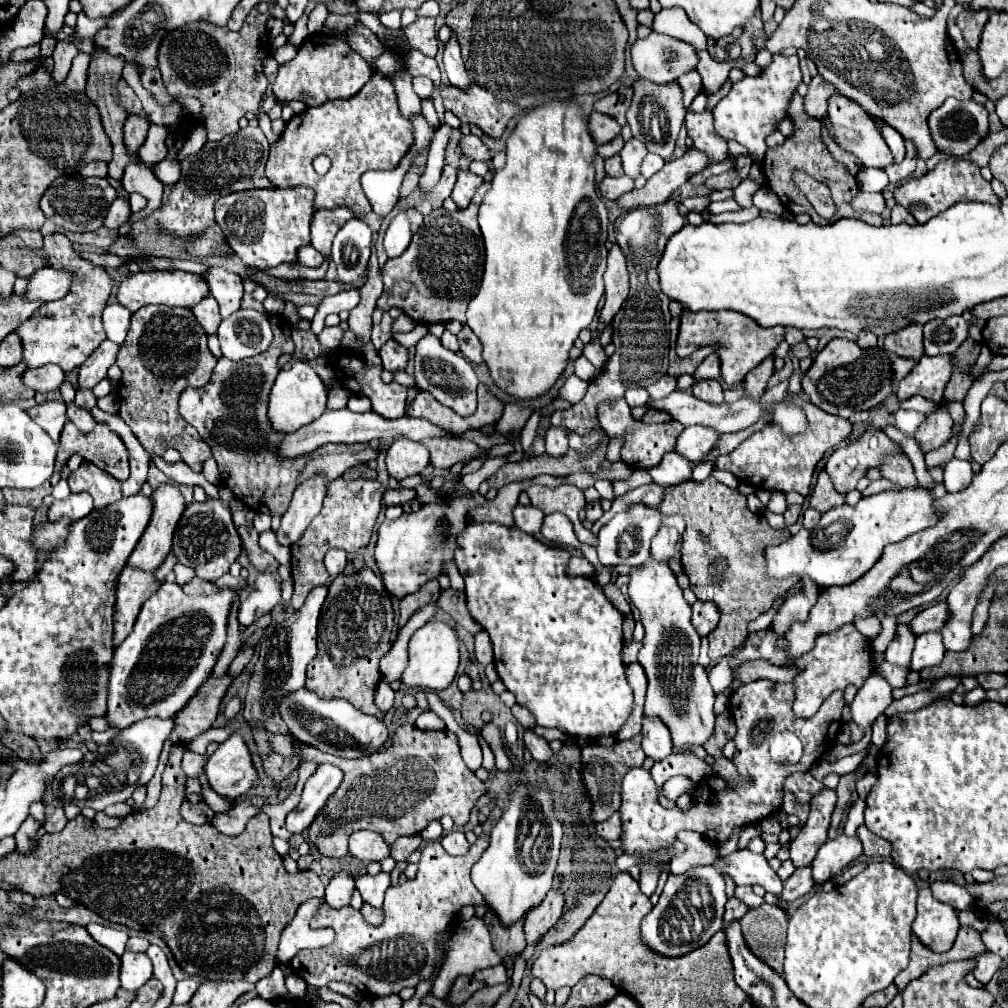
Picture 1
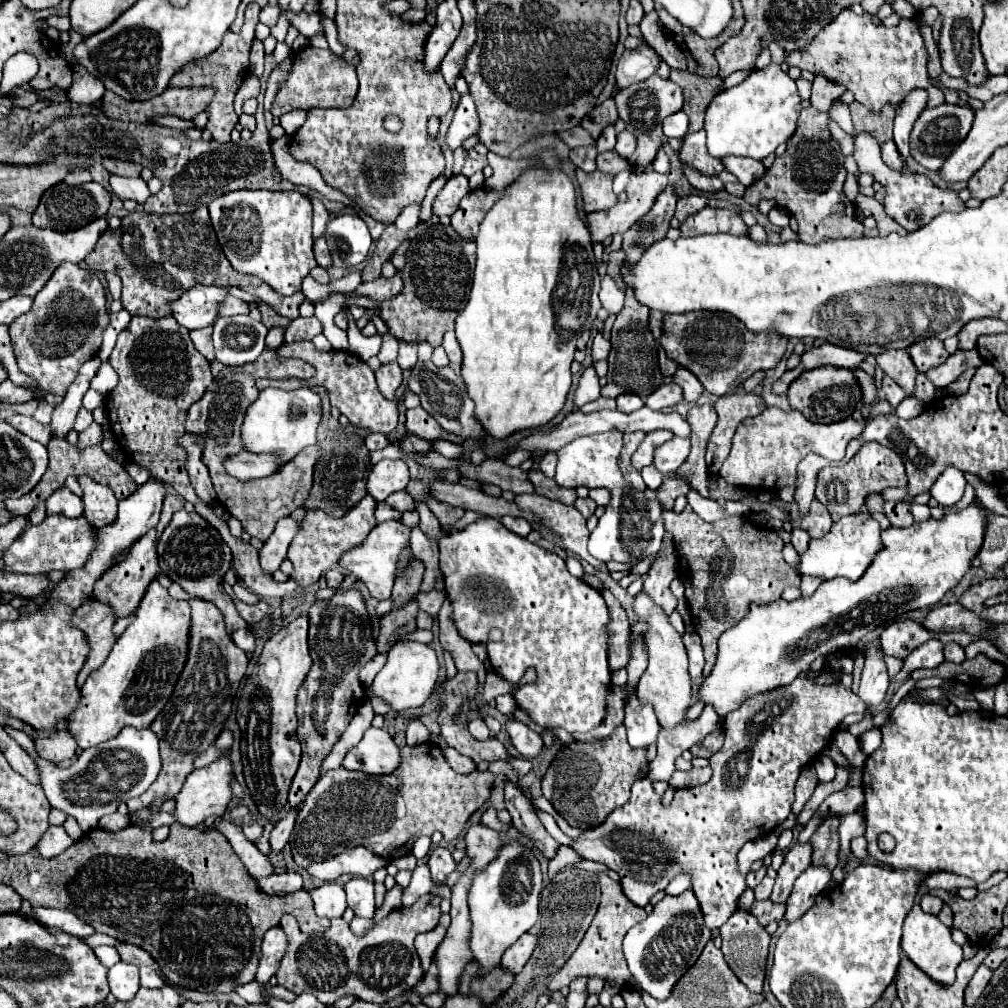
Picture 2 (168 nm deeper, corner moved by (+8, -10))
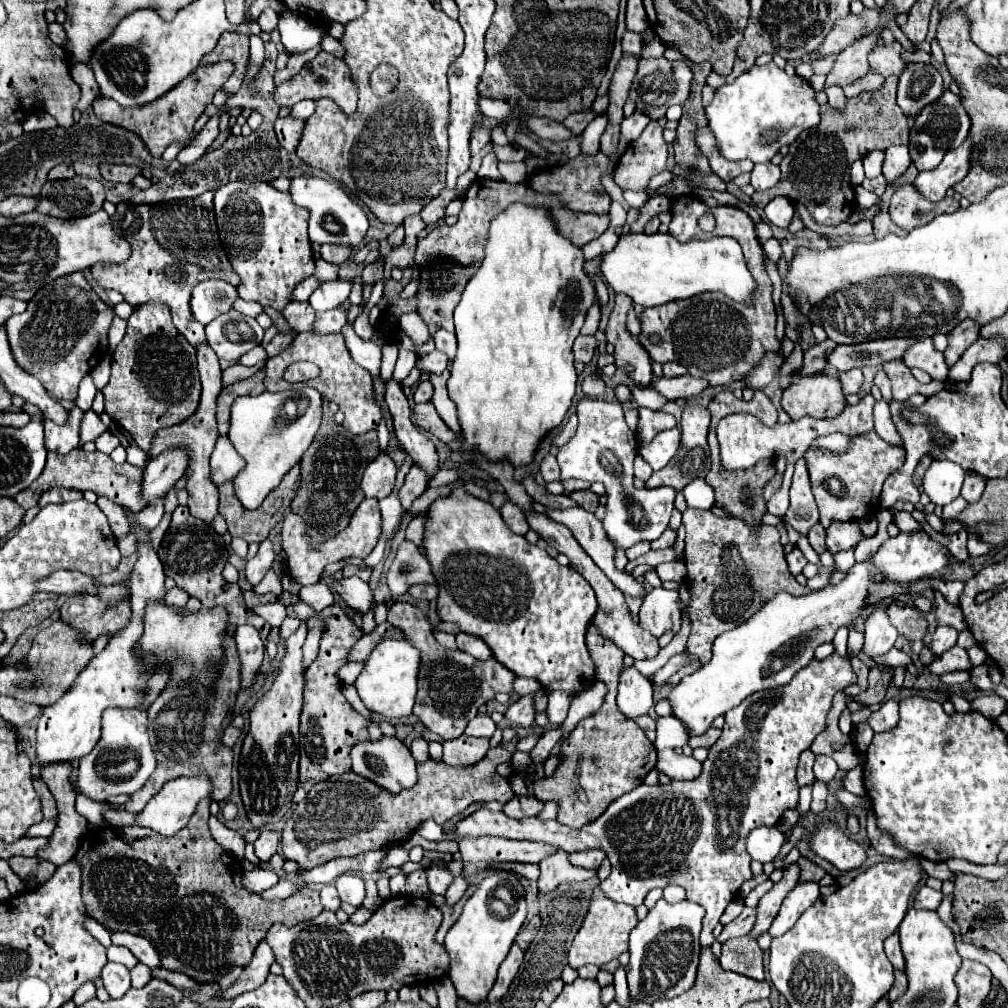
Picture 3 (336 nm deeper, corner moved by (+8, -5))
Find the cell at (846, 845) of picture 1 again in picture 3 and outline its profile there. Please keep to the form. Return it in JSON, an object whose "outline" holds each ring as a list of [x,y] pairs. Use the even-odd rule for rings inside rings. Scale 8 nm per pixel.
{"outline":[[[804,882],[804,884],[796,884],[796,888],[792,890],[792,894],[786,896],[778,916],[774,918],[772,926],[770,926],[770,936],[778,938],[784,932],[788,932],[796,920],[802,916],[804,910],[808,910],[816,900],[818,900],[820,892],[818,892],[818,884],[816,882]]]}

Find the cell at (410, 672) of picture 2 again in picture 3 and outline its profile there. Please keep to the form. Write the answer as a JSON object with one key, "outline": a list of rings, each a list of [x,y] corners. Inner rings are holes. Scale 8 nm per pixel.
{"outline":[[[384,640],[380,642],[368,660],[364,662],[362,672],[358,674],[354,688],[358,690],[364,706],[384,718],[404,718],[412,714],[416,698],[416,678],[420,668],[420,652],[406,640]]]}

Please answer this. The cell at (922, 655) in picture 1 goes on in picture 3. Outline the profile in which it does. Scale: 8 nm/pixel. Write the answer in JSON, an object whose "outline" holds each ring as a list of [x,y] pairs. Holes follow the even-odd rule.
{"outline":[[[938,626],[934,636],[932,636],[932,646],[930,648],[936,656],[940,656],[942,652],[956,646],[956,640],[958,640],[958,630],[954,630],[950,626]]]}

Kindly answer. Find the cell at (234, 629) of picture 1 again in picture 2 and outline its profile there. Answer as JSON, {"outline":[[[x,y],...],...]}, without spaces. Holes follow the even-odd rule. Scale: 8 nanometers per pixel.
{"outline":[[[176,511],[170,525],[158,539],[158,561],[162,573],[176,581],[188,595],[212,601],[222,611],[228,633],[232,633],[236,627],[246,627],[246,621],[238,615],[234,607],[234,601],[226,595],[222,587],[222,577],[232,565],[230,547],[222,541],[220,533],[204,517],[200,517],[196,511]]]}

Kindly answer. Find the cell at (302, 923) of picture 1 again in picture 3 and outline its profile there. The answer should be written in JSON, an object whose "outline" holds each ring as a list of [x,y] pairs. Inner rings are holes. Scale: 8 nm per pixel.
{"outline":[[[262,940],[258,944],[258,948],[254,950],[252,962],[248,966],[244,966],[240,978],[230,988],[226,988],[218,1000],[234,1000],[236,996],[240,996],[244,992],[250,992],[250,990],[256,990],[258,986],[262,986],[272,962],[274,962],[272,948],[266,944],[266,940]]]}

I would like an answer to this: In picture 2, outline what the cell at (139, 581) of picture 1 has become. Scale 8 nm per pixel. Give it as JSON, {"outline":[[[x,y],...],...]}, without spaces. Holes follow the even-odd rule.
{"outline":[[[92,601],[92,603],[82,605],[76,611],[76,615],[72,617],[72,623],[76,623],[88,635],[88,641],[90,641],[88,661],[78,675],[78,683],[84,685],[86,677],[92,671],[96,671],[98,667],[102,667],[102,663],[106,661],[108,653],[112,651],[112,647],[118,639],[112,631],[112,627],[116,623],[116,615],[112,615],[112,607],[108,607],[106,603]]]}

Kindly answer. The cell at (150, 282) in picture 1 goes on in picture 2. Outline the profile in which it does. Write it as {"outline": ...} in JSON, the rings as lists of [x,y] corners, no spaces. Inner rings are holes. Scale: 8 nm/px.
{"outline":[[[190,287],[180,299],[168,301],[172,317],[186,329],[208,327],[216,321],[216,305],[226,297],[226,291],[220,287]]]}

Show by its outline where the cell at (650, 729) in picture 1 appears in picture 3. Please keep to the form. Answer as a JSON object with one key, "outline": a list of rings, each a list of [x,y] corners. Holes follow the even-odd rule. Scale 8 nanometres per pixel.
{"outline":[[[622,666],[618,684],[618,708],[626,718],[648,714],[654,706],[652,684],[634,666]]]}

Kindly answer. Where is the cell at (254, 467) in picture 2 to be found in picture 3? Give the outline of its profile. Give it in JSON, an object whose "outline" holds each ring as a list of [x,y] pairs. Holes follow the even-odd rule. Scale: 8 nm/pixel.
{"outline":[[[220,436],[216,442],[216,448],[210,456],[210,480],[212,480],[212,484],[220,486],[224,482],[230,482],[240,472],[242,466],[244,466],[244,460],[236,454],[228,436]]]}

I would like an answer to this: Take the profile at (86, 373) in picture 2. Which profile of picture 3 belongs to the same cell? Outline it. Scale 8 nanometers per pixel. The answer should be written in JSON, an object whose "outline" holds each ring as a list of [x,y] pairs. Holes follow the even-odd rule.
{"outline":[[[74,406],[74,408],[70,408],[68,414],[70,414],[68,424],[64,424],[64,426],[58,426],[58,424],[50,422],[48,418],[44,420],[46,450],[56,452],[56,454],[68,454],[70,450],[80,446],[80,422],[84,418],[84,412]]]}

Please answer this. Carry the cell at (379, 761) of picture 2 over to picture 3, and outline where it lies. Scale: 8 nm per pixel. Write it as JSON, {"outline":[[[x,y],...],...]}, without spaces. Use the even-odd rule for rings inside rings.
{"outline":[[[384,736],[380,742],[360,742],[352,748],[352,770],[370,782],[376,782],[382,790],[388,790],[390,794],[398,794],[400,790],[412,788],[418,782],[416,774],[416,760],[410,754],[410,750],[398,740],[398,738],[388,738]]]}

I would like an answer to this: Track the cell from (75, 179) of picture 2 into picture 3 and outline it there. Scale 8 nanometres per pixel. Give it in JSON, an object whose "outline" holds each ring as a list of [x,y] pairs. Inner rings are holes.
{"outline":[[[58,164],[48,172],[48,180],[64,180],[64,178],[72,178],[72,176],[76,176],[76,174],[70,164]]]}

